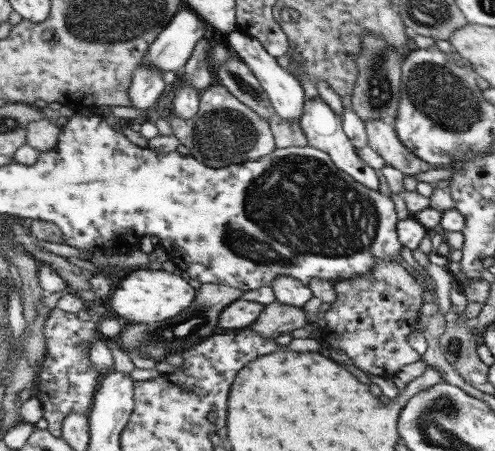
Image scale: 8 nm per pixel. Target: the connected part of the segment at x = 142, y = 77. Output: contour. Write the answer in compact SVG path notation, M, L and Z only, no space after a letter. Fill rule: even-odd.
M142 66L135 72L130 86L130 99L135 109L145 111L156 105L161 94L170 88L163 82L163 72Z

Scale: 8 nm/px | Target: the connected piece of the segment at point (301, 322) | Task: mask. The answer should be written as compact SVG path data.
M275 301L273 304L266 305L262 315L258 316L257 324L253 324L251 328L255 328L264 337L277 338L281 334L305 326L307 326L306 316L302 309Z

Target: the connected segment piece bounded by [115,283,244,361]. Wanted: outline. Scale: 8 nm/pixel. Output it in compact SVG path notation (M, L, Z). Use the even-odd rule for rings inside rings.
M202 283L197 289L198 294L193 308L184 310L176 317L145 324L143 322L130 323L122 328L115 337L121 348L125 348L131 358L141 356L152 358L155 361L164 360L170 354L181 354L184 350L193 348L199 341L215 335L215 330L220 327L219 316L227 304L239 300L244 295L242 290L232 286ZM217 308L217 310L215 310Z

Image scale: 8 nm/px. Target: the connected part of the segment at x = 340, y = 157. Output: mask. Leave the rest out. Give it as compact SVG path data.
M318 96L311 99L306 98L306 103L303 104L303 116L299 118L297 125L306 137L306 143L311 148L327 153L327 156L330 157L339 170L347 173L359 184L374 191L378 190L375 169L369 167L359 156L355 155L355 146L352 145L346 133L342 131L342 118L332 112L331 108L325 102L322 102Z

